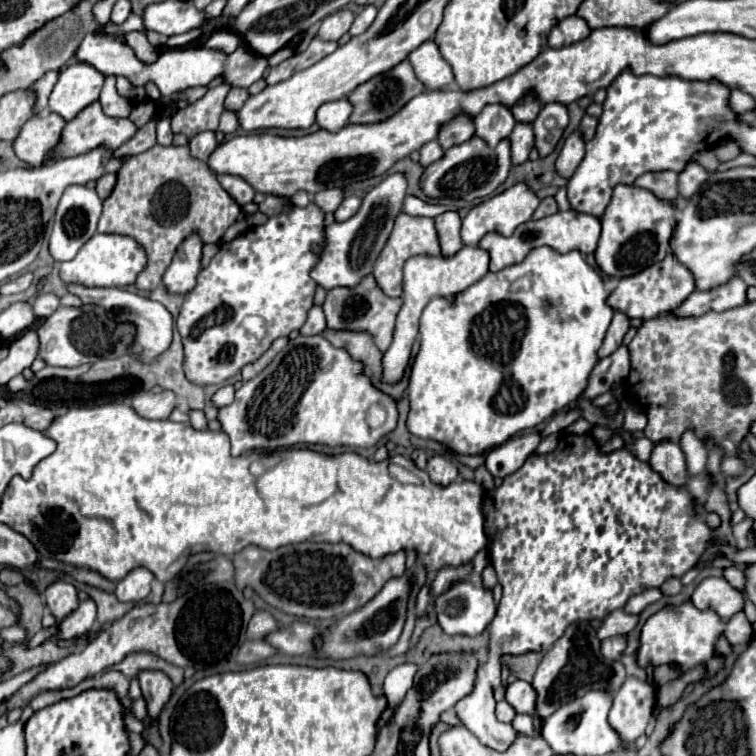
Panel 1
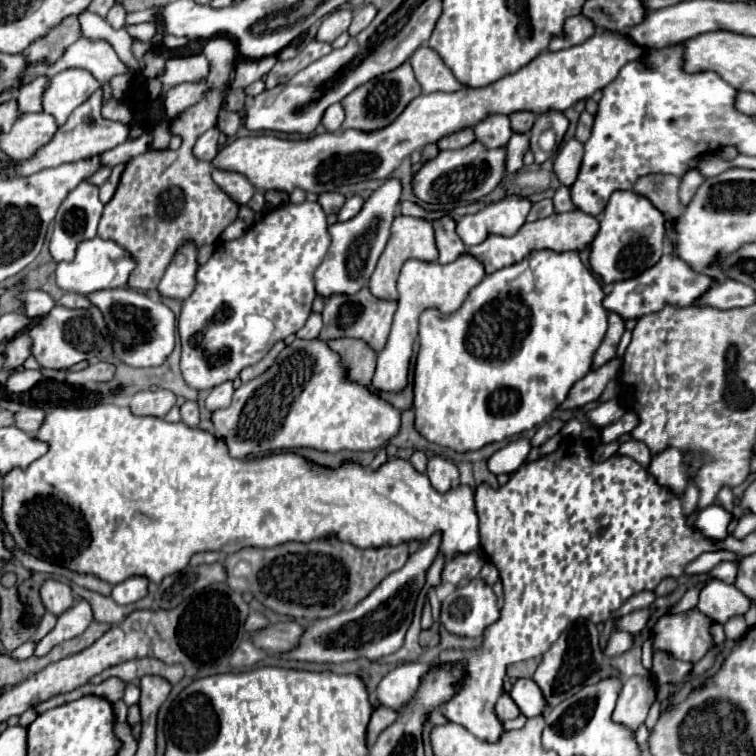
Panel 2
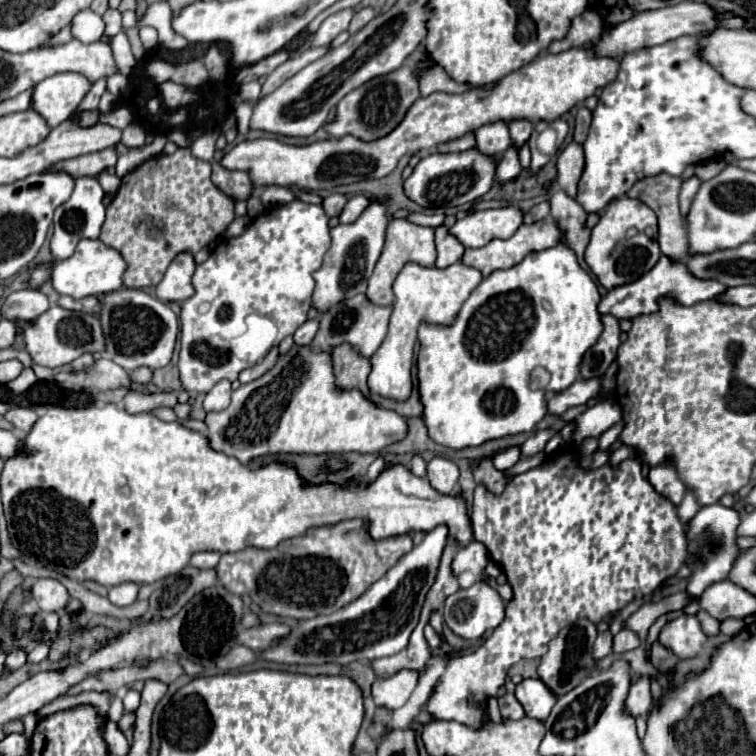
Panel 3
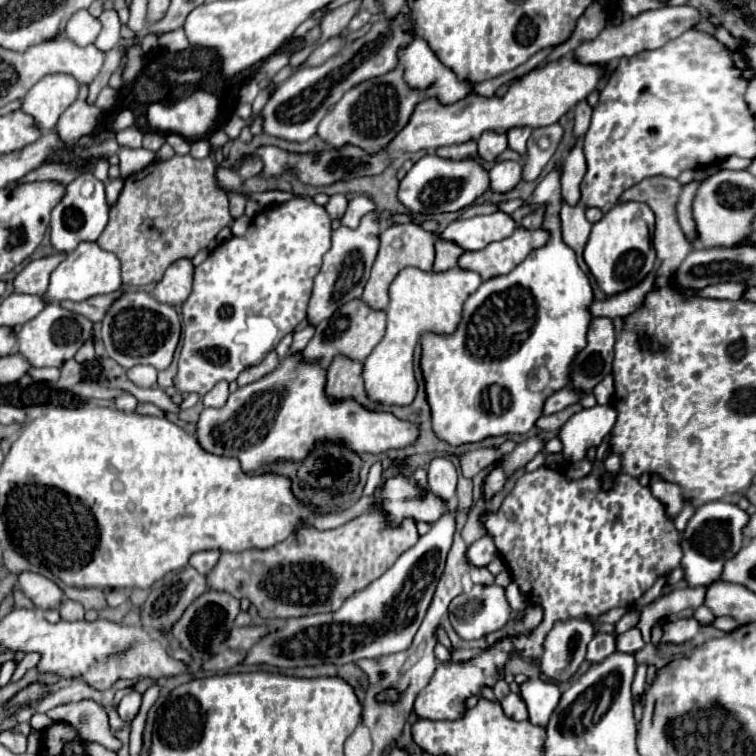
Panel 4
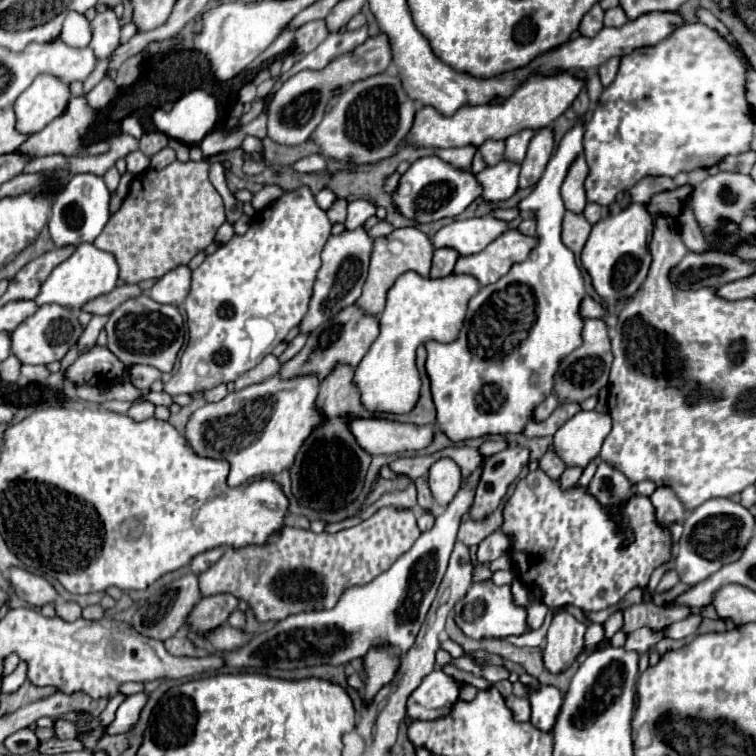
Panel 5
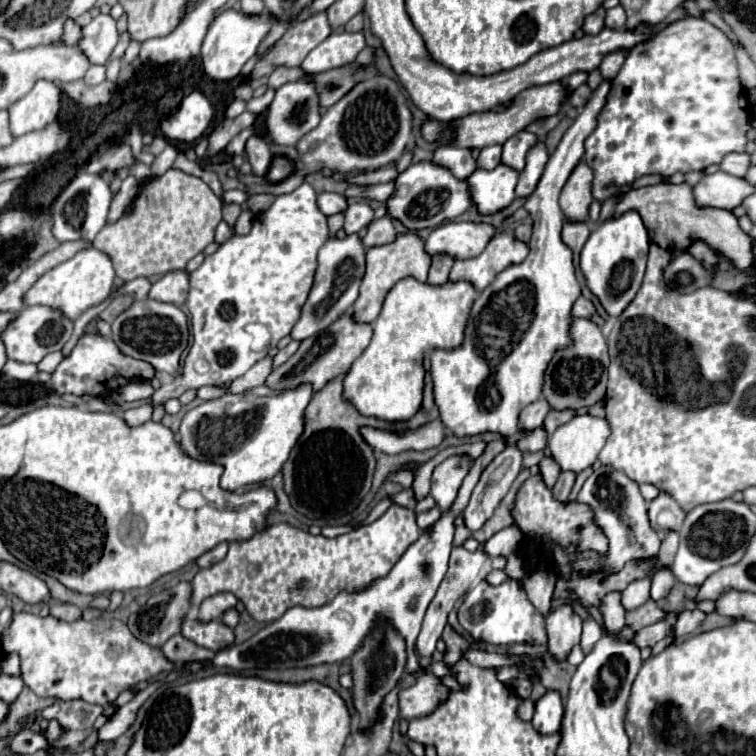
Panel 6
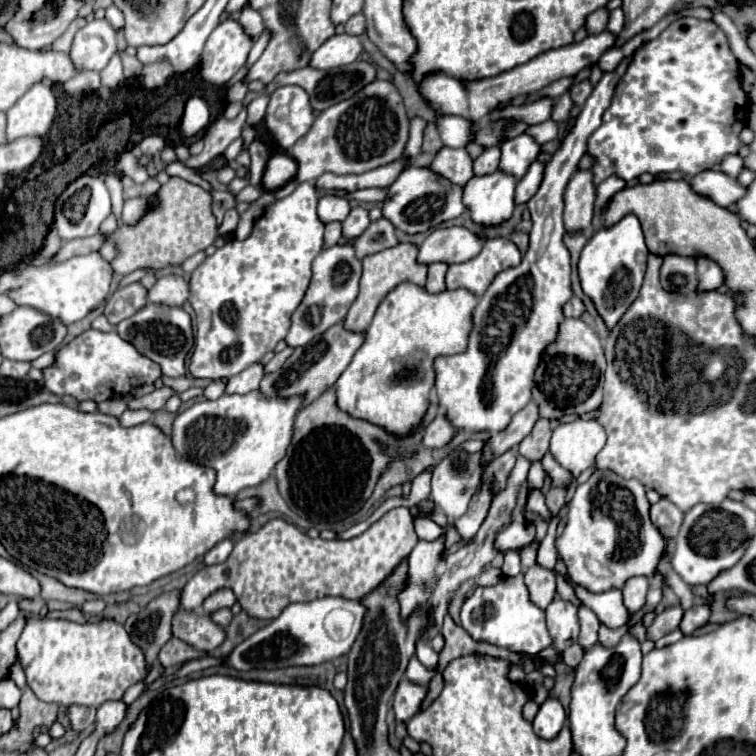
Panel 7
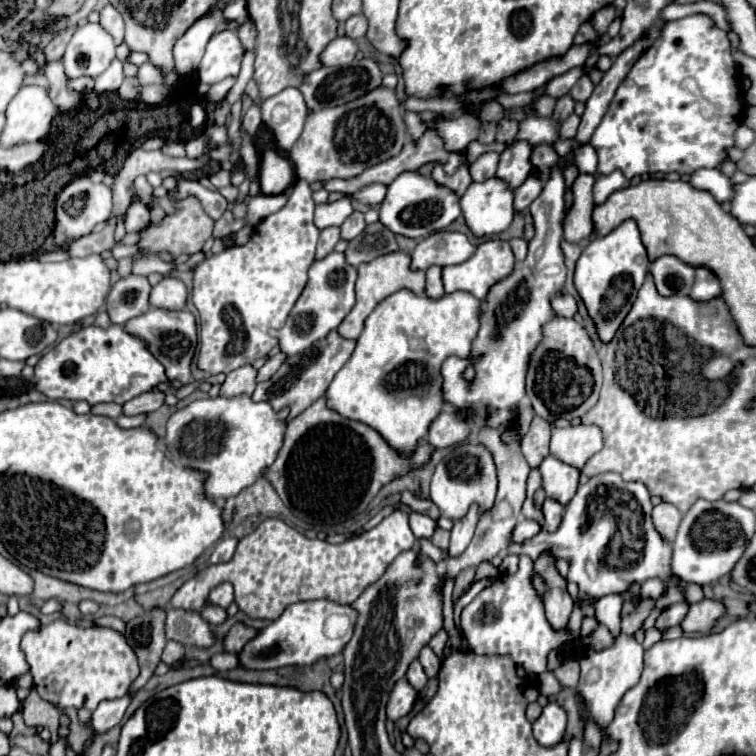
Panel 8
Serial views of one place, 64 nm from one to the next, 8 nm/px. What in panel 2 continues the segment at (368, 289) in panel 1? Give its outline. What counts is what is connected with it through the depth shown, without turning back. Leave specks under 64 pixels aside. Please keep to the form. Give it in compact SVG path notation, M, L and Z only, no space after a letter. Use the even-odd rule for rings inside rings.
M362 288L356 292L356 296L328 296L322 318L324 318L324 328L320 332L320 340L330 340L330 338L362 338L366 340L376 352L384 348L388 342L388 332L392 328L392 318L396 312L396 302L394 300L380 300L372 296L370 288Z

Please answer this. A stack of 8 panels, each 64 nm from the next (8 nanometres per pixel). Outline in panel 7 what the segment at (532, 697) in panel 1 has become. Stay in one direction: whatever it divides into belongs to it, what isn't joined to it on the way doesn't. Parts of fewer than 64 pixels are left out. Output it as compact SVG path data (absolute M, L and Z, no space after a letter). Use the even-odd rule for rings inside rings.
M548 696L546 702L540 706L536 718L534 718L534 732L540 736L540 738L554 738L562 726L564 726L564 720L566 720L566 712L560 704L558 698L554 696Z

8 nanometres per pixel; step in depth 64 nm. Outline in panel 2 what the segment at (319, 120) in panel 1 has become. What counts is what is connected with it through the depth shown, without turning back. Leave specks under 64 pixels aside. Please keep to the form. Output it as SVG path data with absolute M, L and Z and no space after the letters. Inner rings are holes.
M342 104L328 106L324 116L322 116L322 126L328 132L338 132L342 128L342 122L344 122L344 108L342 108Z

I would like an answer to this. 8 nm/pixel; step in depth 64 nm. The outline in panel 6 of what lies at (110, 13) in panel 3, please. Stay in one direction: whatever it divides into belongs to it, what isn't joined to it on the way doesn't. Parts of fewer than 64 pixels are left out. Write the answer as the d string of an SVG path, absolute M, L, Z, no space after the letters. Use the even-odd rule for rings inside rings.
M98 14L88 26L82 28L82 32L84 38L78 48L90 58L92 64L104 64L118 42L116 20L112 20L110 14Z

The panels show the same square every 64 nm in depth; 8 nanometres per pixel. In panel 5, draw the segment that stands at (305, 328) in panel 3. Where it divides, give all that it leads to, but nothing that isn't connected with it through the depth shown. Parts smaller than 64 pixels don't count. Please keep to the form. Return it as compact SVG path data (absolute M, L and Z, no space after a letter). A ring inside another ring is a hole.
M298 334L298 336L288 344L288 348L284 350L284 354L280 356L280 362L288 362L290 358L294 358L294 356L302 350L302 346L306 344L306 340L308 340L308 336L300 336L300 334Z

